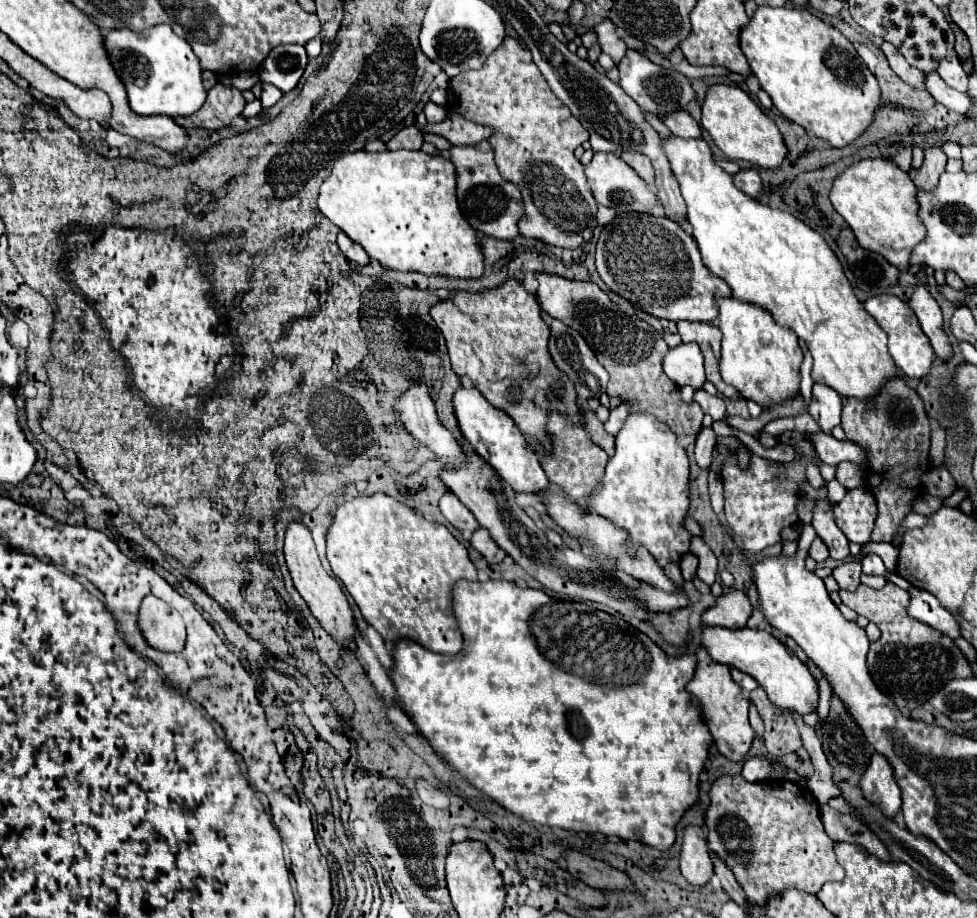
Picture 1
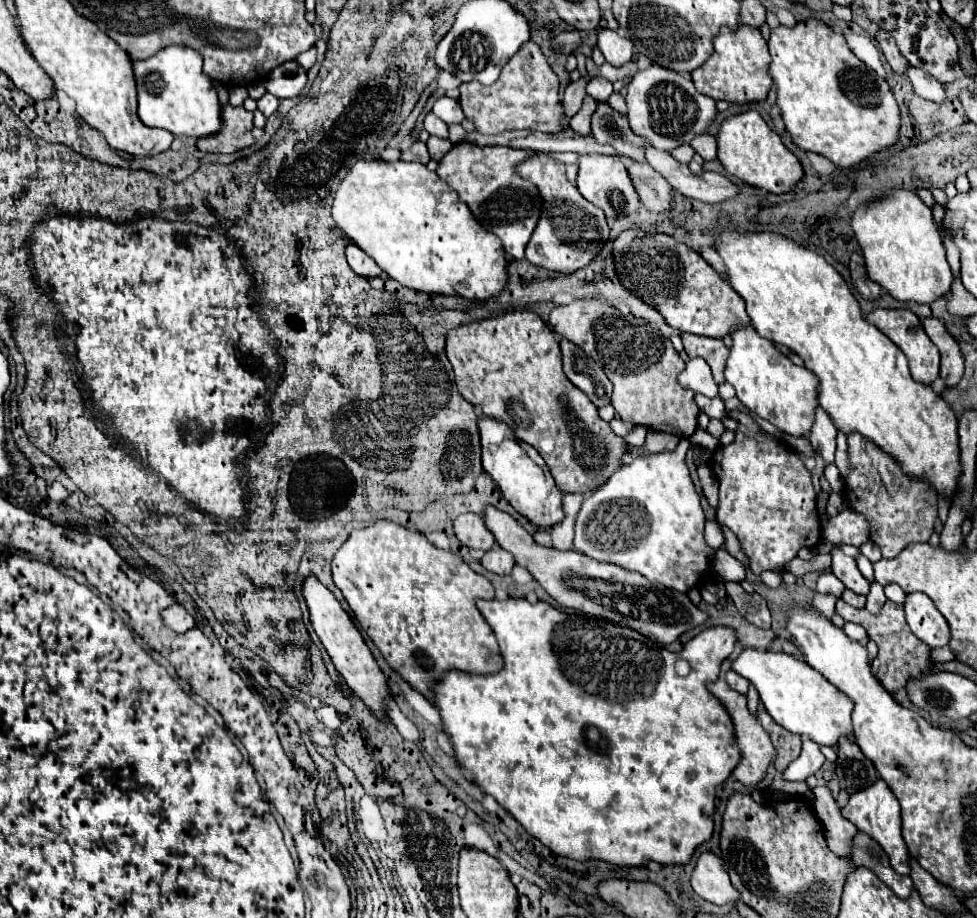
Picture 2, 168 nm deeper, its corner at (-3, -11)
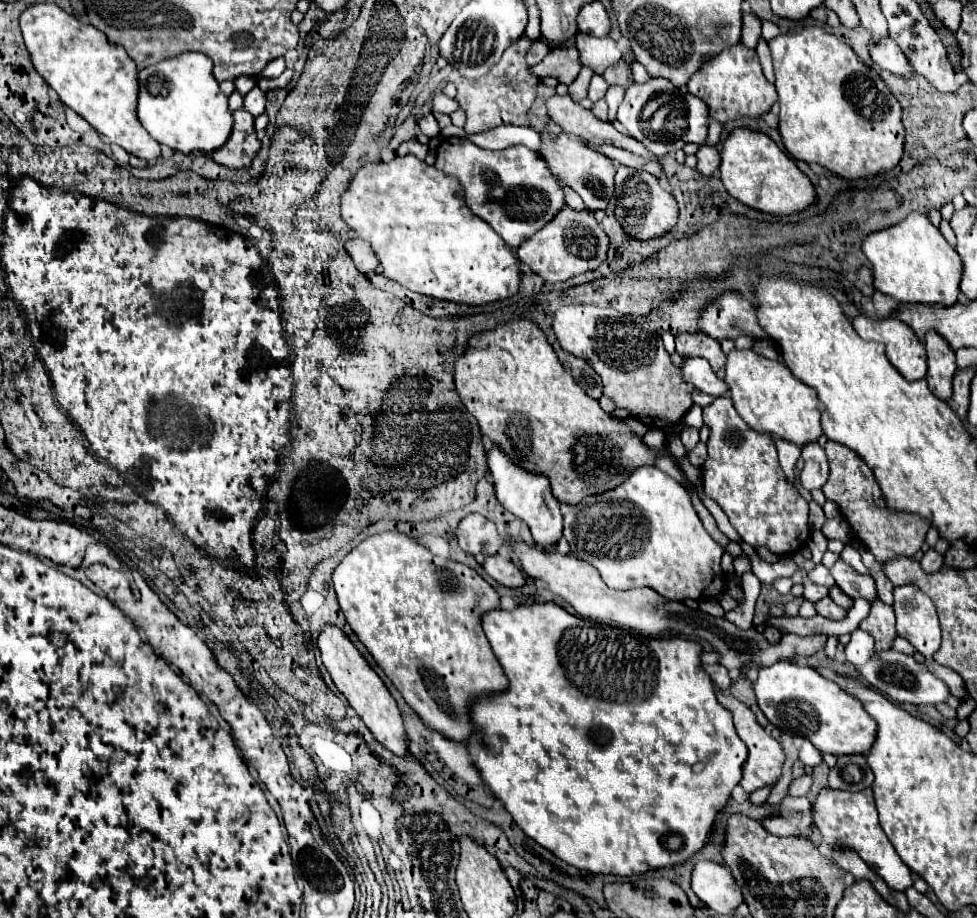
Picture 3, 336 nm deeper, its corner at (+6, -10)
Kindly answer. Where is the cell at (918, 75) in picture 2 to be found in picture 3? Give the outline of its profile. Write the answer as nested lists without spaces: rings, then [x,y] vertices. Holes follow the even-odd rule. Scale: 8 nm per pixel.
[[[886,37],[880,39],[878,43],[870,43],[868,53],[876,65],[880,65],[882,69],[894,75],[904,75],[904,77],[912,75],[912,67],[908,67],[908,63],[904,61],[904,53],[898,47],[898,43],[894,43],[894,39]]]

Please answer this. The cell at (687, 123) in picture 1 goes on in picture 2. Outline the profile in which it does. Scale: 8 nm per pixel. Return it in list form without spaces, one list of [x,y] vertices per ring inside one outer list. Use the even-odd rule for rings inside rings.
[[[703,132],[703,136],[691,140],[691,148],[693,148],[697,154],[701,154],[703,160],[713,160],[713,158],[717,158],[717,142],[715,142],[715,138],[713,138],[711,134],[705,134],[705,132]]]

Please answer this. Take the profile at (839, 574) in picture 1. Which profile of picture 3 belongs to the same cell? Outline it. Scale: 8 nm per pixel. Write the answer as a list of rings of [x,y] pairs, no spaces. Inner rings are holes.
[[[832,587],[832,589],[830,589],[830,597],[832,597],[832,601],[838,603],[842,609],[850,609],[850,607],[854,605],[854,601],[852,601],[840,587]]]

